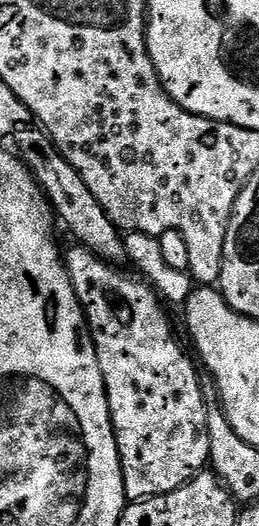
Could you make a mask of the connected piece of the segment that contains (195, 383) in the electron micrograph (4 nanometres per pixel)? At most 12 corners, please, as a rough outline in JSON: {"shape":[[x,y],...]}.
{"shape":[[89,248],[66,263],[129,501],[209,463],[209,405],[165,305]]}

